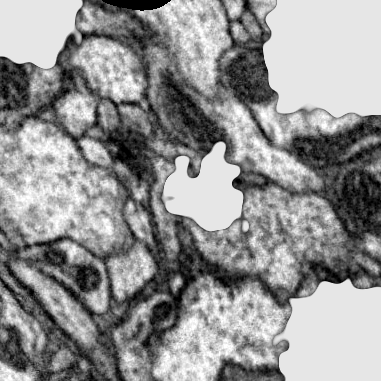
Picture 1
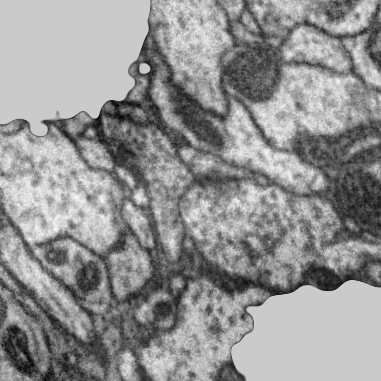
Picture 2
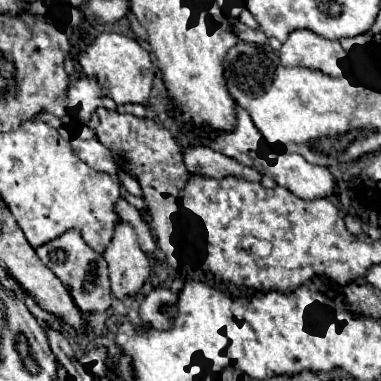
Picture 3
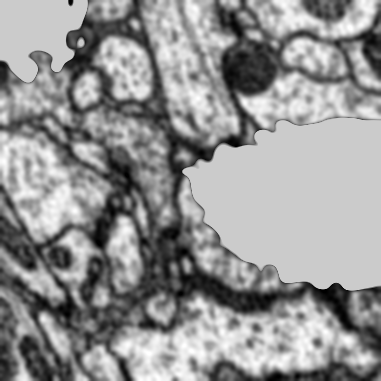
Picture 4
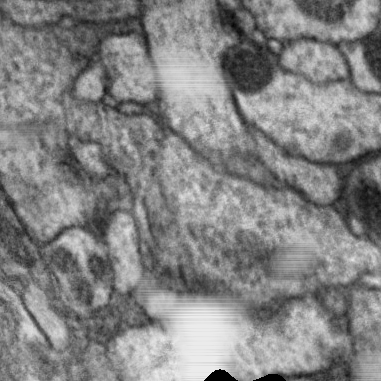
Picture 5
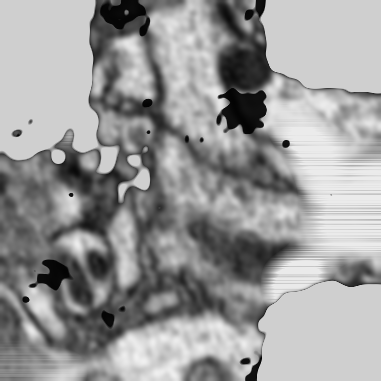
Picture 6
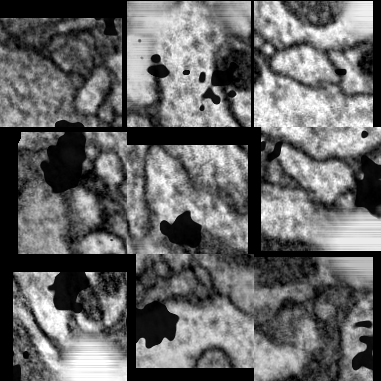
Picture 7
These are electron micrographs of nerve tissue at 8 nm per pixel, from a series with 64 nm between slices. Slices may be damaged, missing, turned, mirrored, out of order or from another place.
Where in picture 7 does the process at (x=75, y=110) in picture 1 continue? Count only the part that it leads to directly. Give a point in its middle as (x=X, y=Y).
(x=96, y=89)

